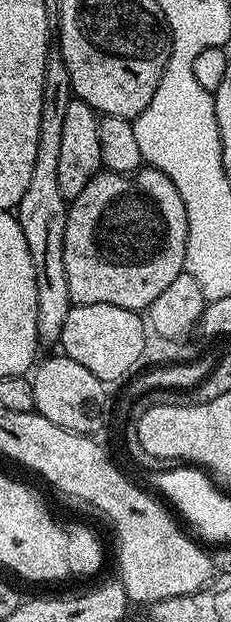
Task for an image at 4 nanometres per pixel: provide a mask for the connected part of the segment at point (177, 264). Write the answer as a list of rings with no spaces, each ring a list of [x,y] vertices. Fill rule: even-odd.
[[[141,167],[135,174],[127,172],[109,172],[101,170],[92,177],[82,190],[82,194],[71,197],[66,218],[66,238],[64,239],[64,261],[66,262],[66,282],[70,286],[70,298],[73,304],[109,304],[122,306],[131,312],[146,310],[184,272],[184,259],[186,258],[186,238],[188,237],[188,223],[186,222],[186,206],[182,206],[182,198],[178,190],[174,190],[174,182],[166,178],[157,168]]]

